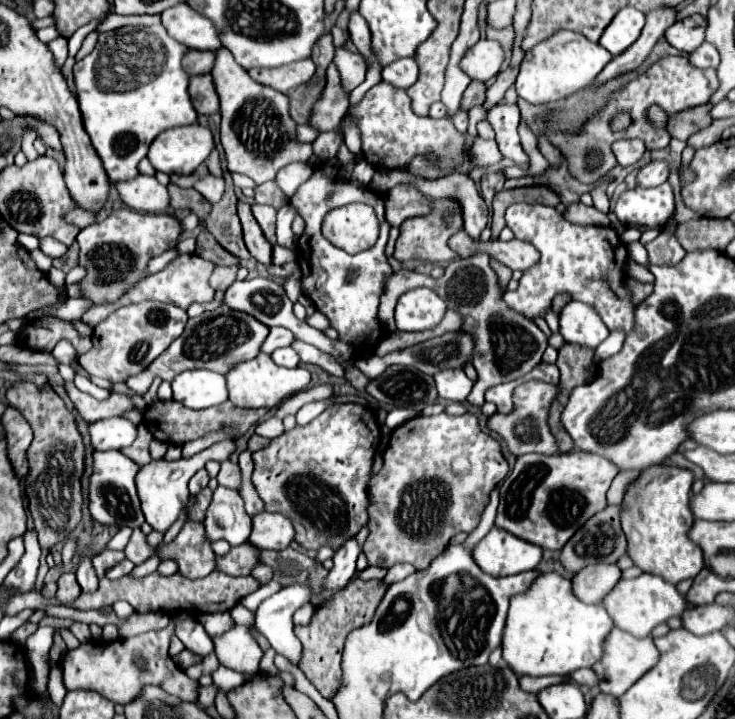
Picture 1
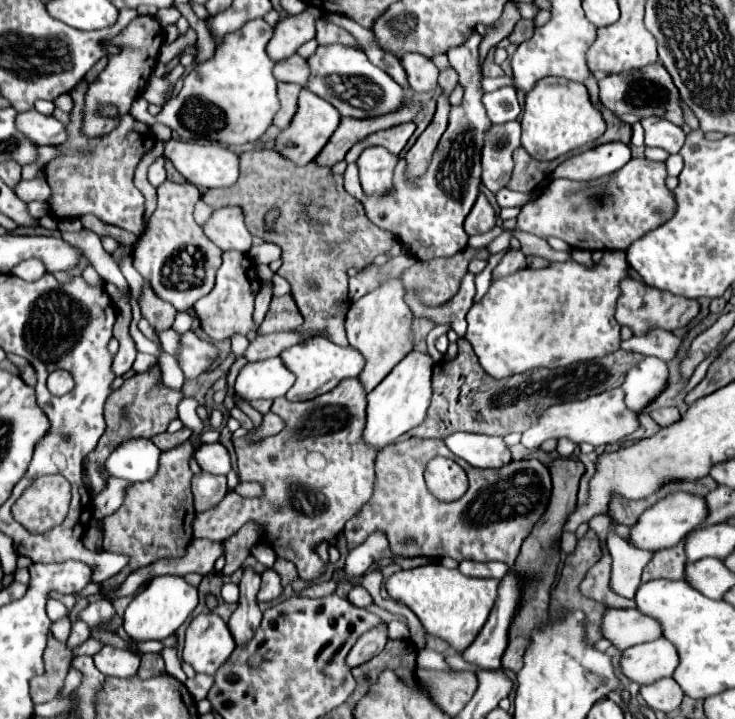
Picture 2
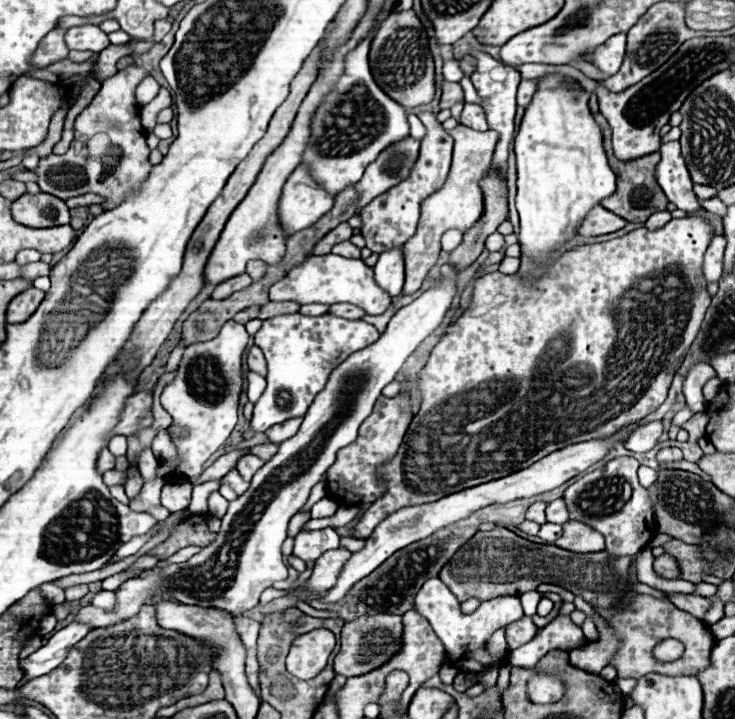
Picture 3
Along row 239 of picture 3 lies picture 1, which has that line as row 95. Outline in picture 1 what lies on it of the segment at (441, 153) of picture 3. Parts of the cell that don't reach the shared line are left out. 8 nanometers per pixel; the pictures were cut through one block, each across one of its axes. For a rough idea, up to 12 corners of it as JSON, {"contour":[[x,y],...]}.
{"contour":[[372,86],[350,108],[374,170],[416,156],[454,170],[466,140],[412,112],[406,90]]}

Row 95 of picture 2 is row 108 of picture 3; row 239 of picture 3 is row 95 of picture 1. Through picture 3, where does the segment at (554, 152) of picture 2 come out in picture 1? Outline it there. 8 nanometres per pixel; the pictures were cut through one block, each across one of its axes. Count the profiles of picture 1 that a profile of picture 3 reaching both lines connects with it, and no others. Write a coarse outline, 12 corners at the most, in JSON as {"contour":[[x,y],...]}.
{"contour":[[560,30],[526,52],[514,86],[530,104],[590,86],[610,52]]}

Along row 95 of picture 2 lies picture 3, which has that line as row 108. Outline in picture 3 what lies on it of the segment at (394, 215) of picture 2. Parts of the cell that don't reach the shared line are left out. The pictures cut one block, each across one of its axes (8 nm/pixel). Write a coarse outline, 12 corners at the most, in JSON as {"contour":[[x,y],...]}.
{"contour":[[464,104],[462,124],[488,130],[486,114],[476,104]]}

